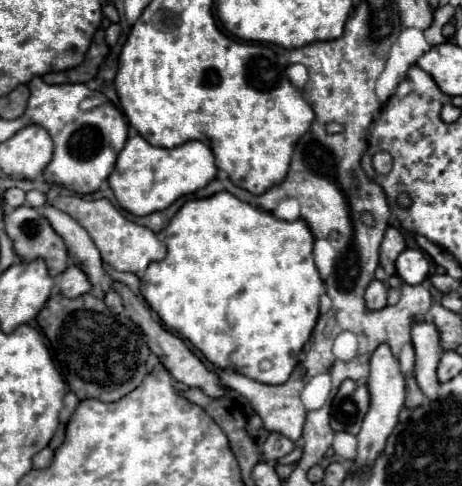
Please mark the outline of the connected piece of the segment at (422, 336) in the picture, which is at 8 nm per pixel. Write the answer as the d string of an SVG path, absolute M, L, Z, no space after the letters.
M414 321L412 323L412 345L416 351L416 381L428 399L438 399L438 377L436 367L444 353L440 347L440 335L432 321Z

